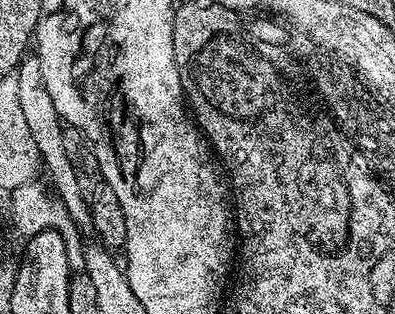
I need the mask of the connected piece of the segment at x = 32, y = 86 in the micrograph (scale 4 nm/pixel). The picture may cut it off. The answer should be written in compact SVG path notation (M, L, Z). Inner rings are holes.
M27 56L16 69L19 74L19 103L27 120L27 132L31 132L31 140L35 140L35 148L39 155L40 165L49 173L53 181L52 189L56 197L67 208L71 220L78 231L93 234L89 200L86 194L79 192L79 180L75 176L75 168L71 168L71 160L67 160L67 151L63 148L63 123L59 112L55 112L55 104L51 104L51 96L47 93L47 84L43 84L43 72L39 68L36 56Z

